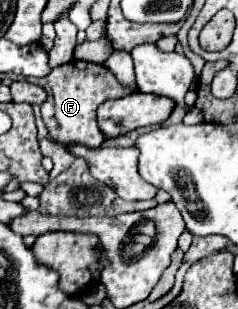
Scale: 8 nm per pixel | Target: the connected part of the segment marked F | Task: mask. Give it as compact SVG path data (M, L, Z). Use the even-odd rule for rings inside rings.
M70 61L66 65L52 69L48 77L24 77L24 79L46 89L48 99L42 105L42 119L48 127L52 141L62 143L62 145L82 143L86 147L100 147L104 141L104 135L100 127L96 125L98 105L108 99L118 99L128 93L134 93L136 89L136 83L124 87L110 69L98 63L88 63L88 61ZM92 123L96 127L92 127Z

